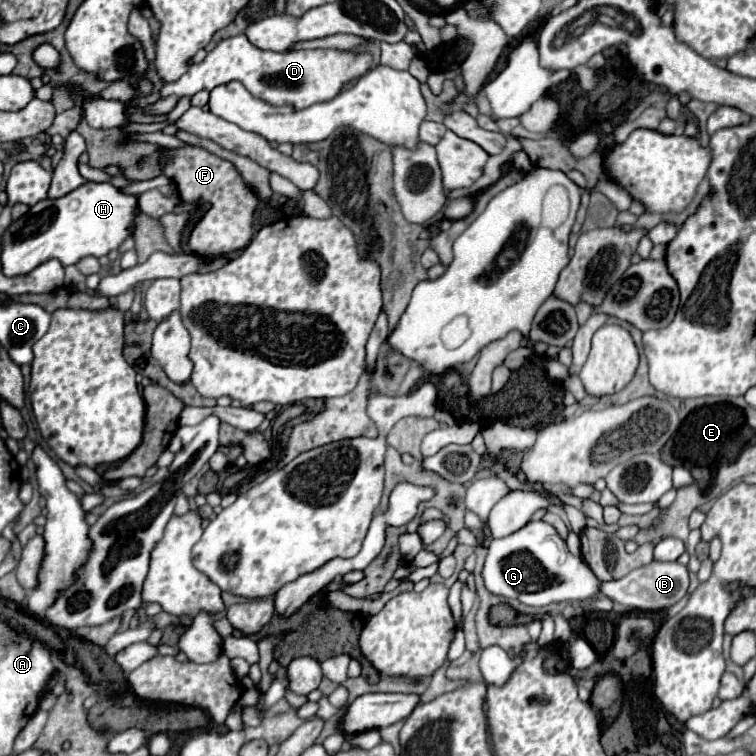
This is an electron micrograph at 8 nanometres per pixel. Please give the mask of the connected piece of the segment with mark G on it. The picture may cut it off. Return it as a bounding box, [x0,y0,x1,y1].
[484,521,600,607]

